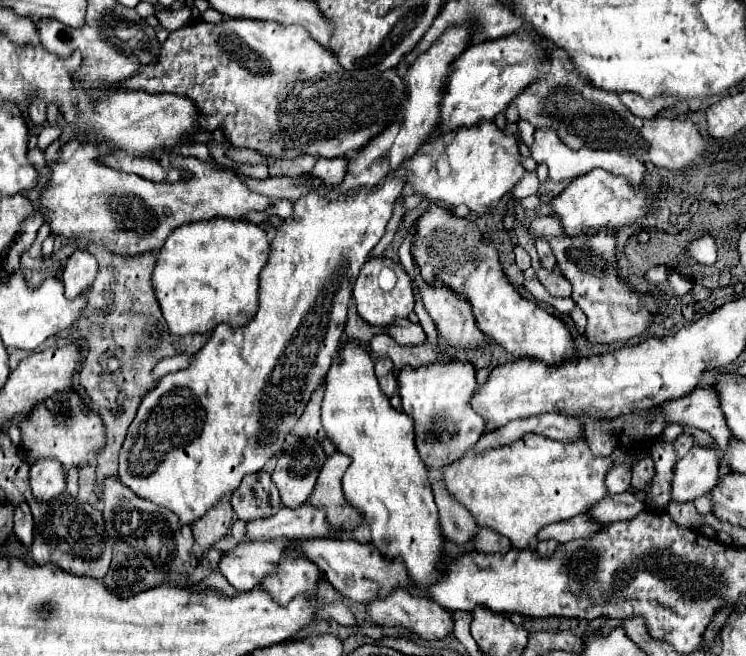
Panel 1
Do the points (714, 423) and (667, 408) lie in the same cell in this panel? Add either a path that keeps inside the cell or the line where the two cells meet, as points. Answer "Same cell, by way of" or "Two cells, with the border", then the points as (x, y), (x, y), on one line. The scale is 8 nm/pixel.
Same cell, by way of (691, 418)

